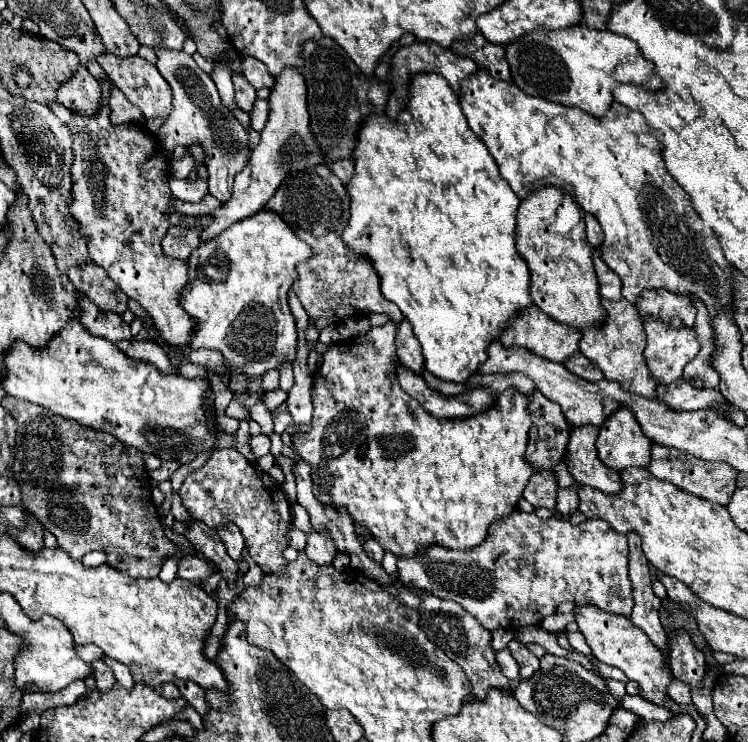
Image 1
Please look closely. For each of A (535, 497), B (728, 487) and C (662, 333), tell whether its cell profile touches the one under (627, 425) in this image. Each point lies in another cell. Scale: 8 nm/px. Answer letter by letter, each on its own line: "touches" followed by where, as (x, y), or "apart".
A: apart
B: touches (650, 455)
C: apart

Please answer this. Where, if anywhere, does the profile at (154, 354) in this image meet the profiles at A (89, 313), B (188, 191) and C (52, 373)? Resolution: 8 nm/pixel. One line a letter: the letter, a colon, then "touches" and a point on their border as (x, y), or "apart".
A: touches (124, 339)
B: apart
C: touches (144, 360)

